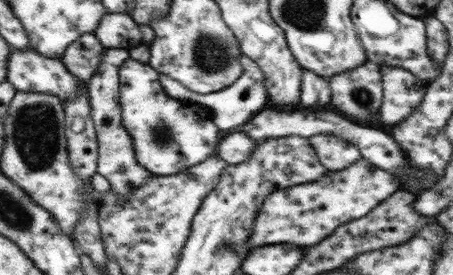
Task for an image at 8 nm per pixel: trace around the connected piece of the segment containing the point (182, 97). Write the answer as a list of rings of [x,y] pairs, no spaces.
[[[243,54],[241,55],[240,63],[241,67],[243,67],[241,76],[231,86],[226,86],[224,89],[209,94],[194,93],[192,90],[186,89],[177,79],[173,79],[167,76],[167,74],[161,73],[159,79],[161,80],[163,90],[171,98],[191,104],[198,105],[200,103],[201,106],[210,109],[211,118],[219,130],[232,131],[233,128],[243,126],[258,112],[263,111],[267,100],[269,100],[267,87],[265,87],[265,75],[263,75],[263,71],[259,68],[259,65]]]

